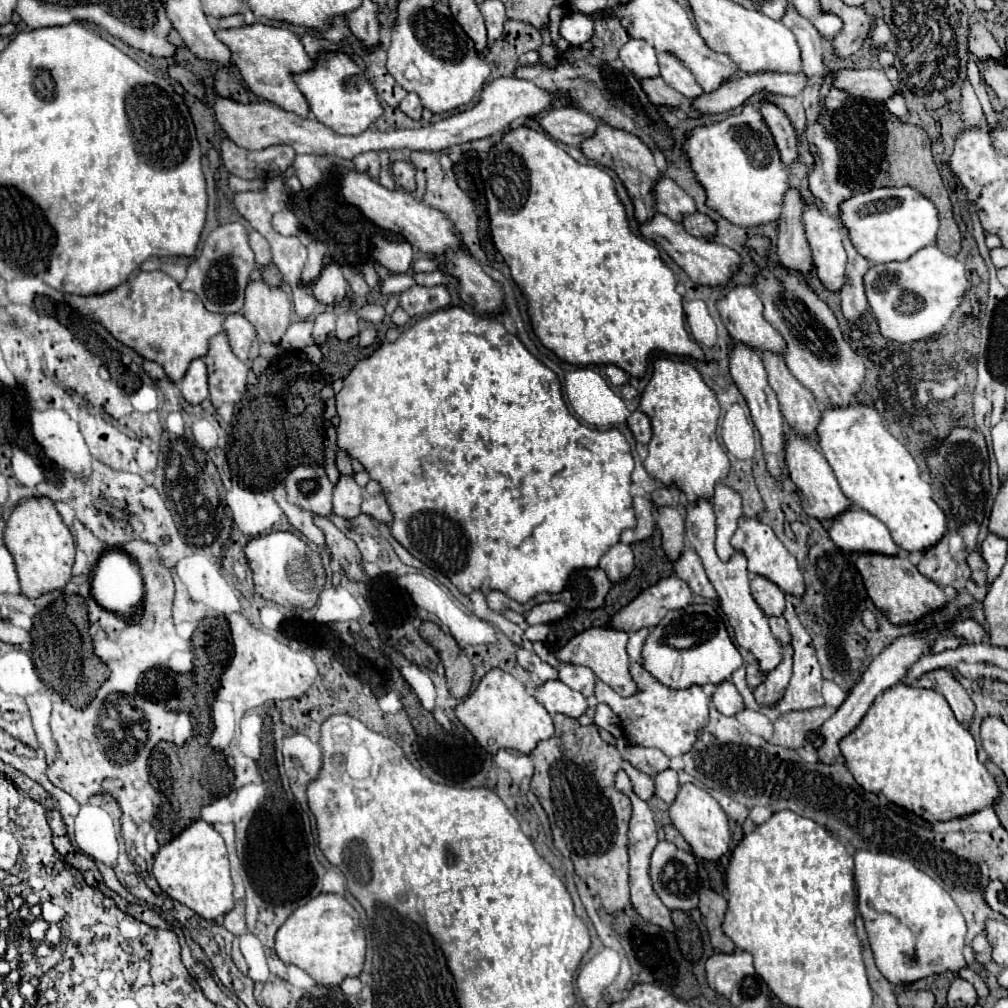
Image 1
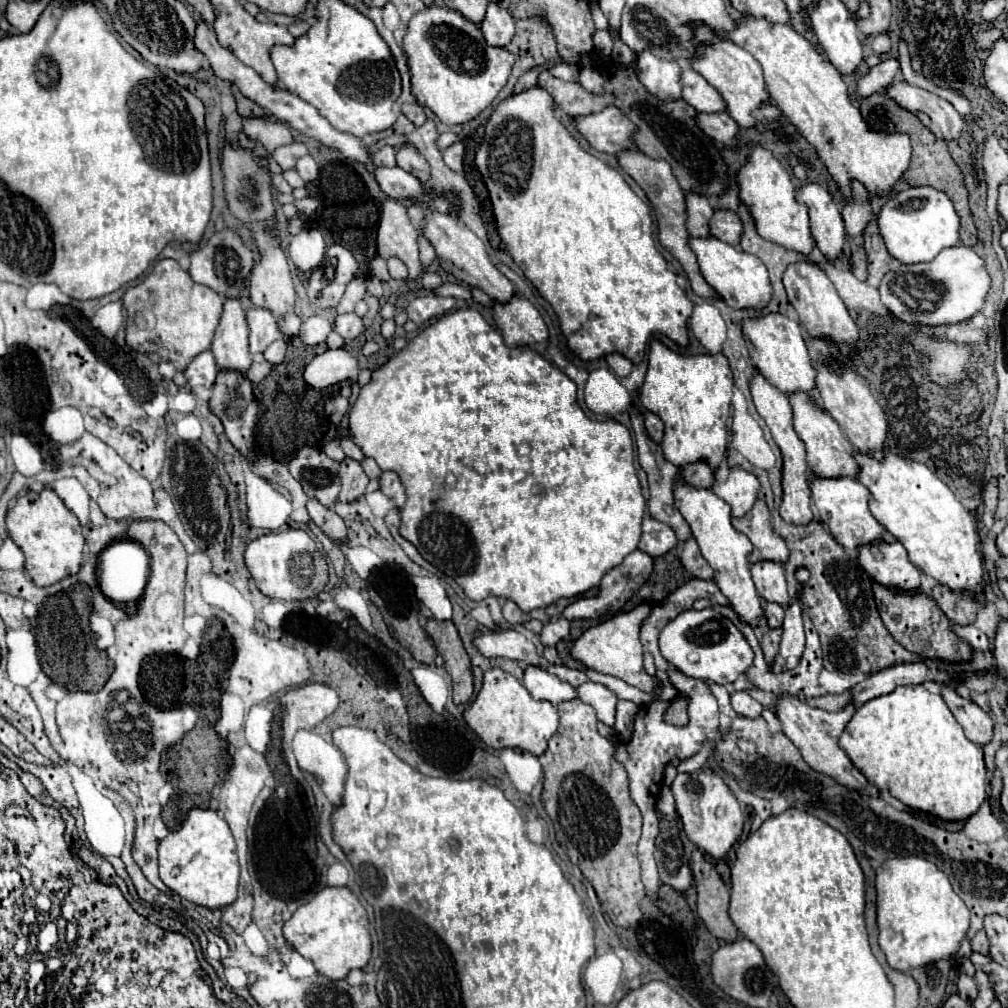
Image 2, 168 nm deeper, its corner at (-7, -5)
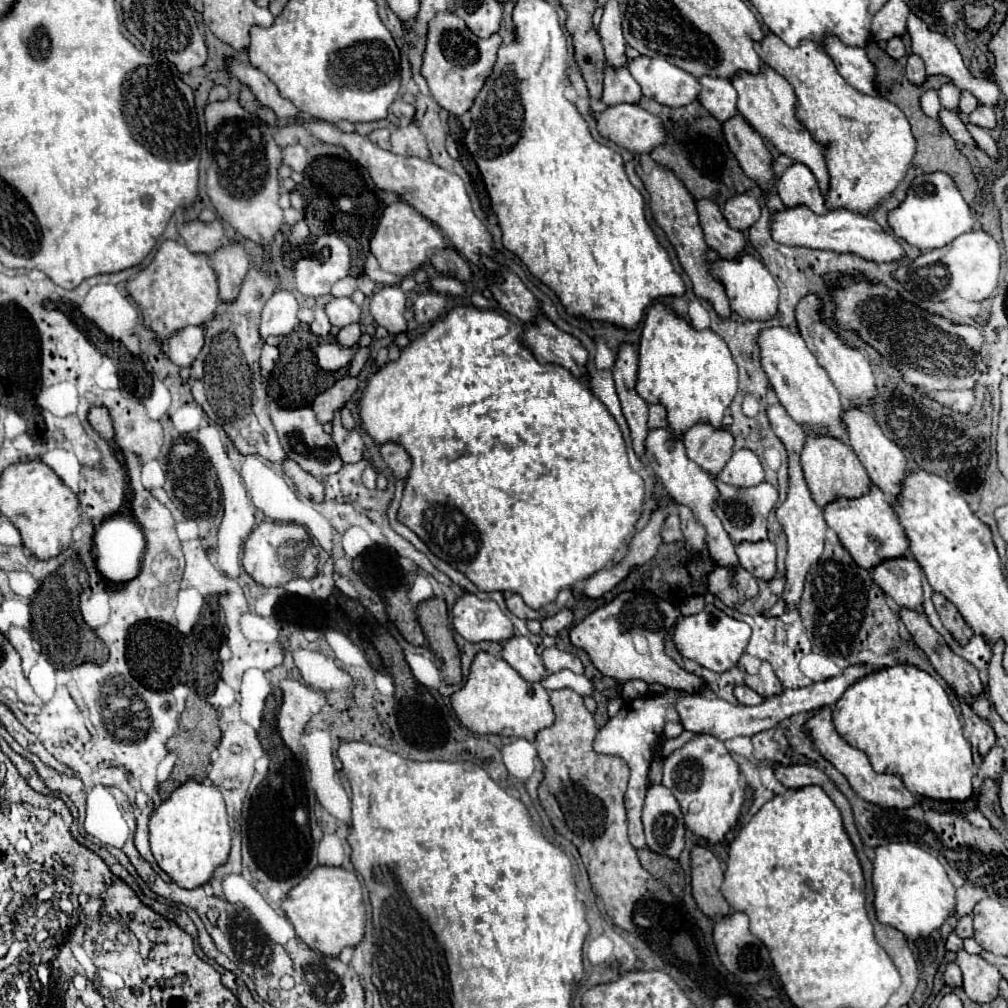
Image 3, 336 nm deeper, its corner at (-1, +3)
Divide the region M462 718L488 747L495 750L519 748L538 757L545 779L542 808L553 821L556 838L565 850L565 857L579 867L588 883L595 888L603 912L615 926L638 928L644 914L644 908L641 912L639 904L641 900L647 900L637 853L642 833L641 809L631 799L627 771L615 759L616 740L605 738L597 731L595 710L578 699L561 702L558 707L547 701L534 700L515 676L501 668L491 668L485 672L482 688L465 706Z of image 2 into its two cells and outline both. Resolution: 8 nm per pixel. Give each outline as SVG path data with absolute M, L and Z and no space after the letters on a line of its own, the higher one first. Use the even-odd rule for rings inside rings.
M491 668L485 672L482 688L465 706L462 718L488 747L495 750L519 748L535 757L545 753L549 739L560 725L558 707L547 701L534 700L520 680L501 668Z
M574 699L566 702L561 702L558 705L558 714L560 717L560 725L555 735L549 739L548 748L544 754L538 756L538 760L540 766L542 766L544 782L543 782L543 794L541 794L541 802L543 802L542 808L544 808L544 812L547 812L550 818L553 821L553 826L555 827L556 838L559 844L561 844L561 848L565 850L565 857L568 857L569 860L576 864L581 872L583 872L583 876L585 876L586 880L589 884L595 888L595 892L597 894L597 898L599 902L601 902L601 906L603 906L603 912L611 918L611 922L615 924L615 926L621 926L621 928L631 928L640 925L640 921L642 921L642 917L644 914L644 908L639 908L639 904L641 904L641 900L647 900L645 888L643 887L643 883L641 880L641 869L640 862L638 859L637 847L638 842L642 833L642 815L641 809L639 806L635 804L635 801L631 799L629 788L628 788L628 774L625 770L623 764L619 763L615 759L615 751L616 751L616 740L611 740L609 738L605 738L602 736L599 731L597 731L597 722L598 719L596 717L596 712L581 700Z

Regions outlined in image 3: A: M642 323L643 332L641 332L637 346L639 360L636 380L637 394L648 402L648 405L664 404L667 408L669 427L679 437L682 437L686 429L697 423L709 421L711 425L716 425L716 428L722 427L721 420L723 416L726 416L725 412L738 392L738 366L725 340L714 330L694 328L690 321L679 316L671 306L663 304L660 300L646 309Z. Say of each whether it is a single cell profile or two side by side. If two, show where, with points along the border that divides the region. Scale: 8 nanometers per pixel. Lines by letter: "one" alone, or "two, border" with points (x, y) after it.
A: one

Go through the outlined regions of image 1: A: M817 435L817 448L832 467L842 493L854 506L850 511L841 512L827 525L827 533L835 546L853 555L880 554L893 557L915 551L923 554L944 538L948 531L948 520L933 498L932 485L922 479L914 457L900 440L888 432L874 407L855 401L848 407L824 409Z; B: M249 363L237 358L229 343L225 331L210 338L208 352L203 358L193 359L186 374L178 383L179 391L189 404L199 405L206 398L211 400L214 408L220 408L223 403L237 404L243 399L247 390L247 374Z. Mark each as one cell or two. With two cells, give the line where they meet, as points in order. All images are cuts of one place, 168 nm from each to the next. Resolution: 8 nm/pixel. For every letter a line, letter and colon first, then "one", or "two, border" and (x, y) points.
A: two, border (854, 507), (863, 508), (873, 514), (885, 526), (890, 533), (891, 539), (902, 552)
B: two, border (203, 357), (206, 365), (209, 397)

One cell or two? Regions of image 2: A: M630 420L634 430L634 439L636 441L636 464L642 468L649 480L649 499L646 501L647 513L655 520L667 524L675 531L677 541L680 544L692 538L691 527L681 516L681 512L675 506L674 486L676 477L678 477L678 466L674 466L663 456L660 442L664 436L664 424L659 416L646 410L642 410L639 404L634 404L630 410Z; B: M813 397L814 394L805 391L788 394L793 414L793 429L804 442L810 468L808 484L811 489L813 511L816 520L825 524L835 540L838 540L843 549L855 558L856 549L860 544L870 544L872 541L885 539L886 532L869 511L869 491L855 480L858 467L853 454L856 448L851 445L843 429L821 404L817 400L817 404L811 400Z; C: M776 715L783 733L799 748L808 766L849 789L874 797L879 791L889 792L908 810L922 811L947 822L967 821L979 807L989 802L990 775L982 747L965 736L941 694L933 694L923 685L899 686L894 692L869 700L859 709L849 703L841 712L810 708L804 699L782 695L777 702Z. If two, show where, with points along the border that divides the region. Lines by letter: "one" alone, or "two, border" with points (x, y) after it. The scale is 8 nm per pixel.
A: two, border (642, 410), (644, 430), (659, 444)
B: two, border (810, 472), (825, 477), (841, 475), (854, 477)
C: two, border (858, 709), (848, 720), (838, 737), (838, 745), (854, 767), (878, 791)

